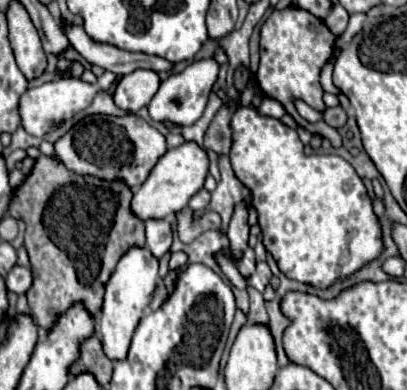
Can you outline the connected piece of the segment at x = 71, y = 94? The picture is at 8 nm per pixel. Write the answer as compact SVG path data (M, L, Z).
M105 72L103 76L99 76L97 84L87 84L79 78L71 78L71 80L51 80L51 82L45 82L41 84L39 88L29 88L21 100L19 100L19 116L21 116L21 126L33 134L33 136L43 136L49 132L49 124L59 124L67 118L71 118L75 112L87 108L93 100L93 96L99 92L99 90L107 90L111 88L111 84L115 82L115 74L113 72Z

